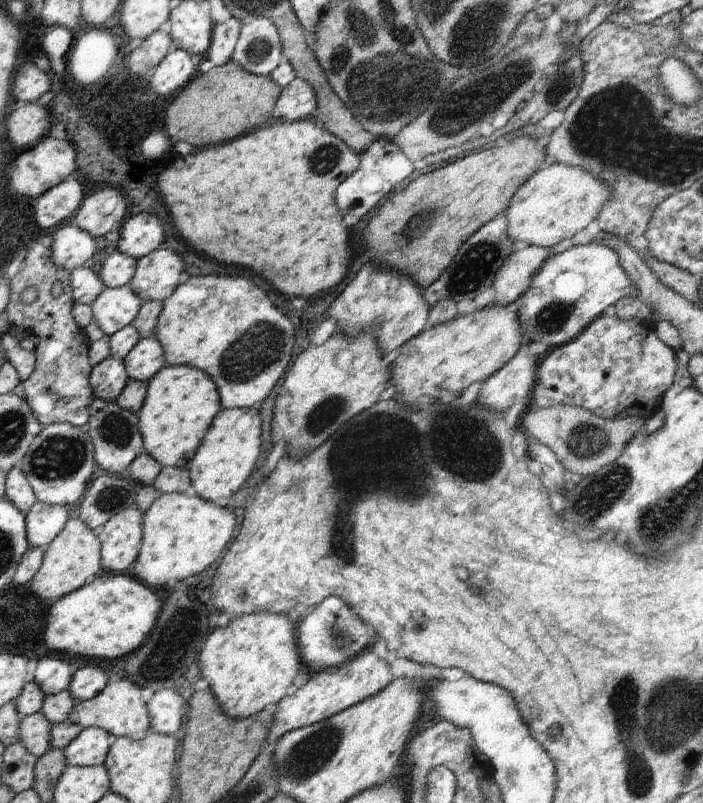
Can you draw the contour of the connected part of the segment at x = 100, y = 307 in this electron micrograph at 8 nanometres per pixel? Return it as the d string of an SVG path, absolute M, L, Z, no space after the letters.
M130 286L106 287L91 305L96 324L104 335L113 336L122 328L129 326L136 316L144 300L134 294Z

